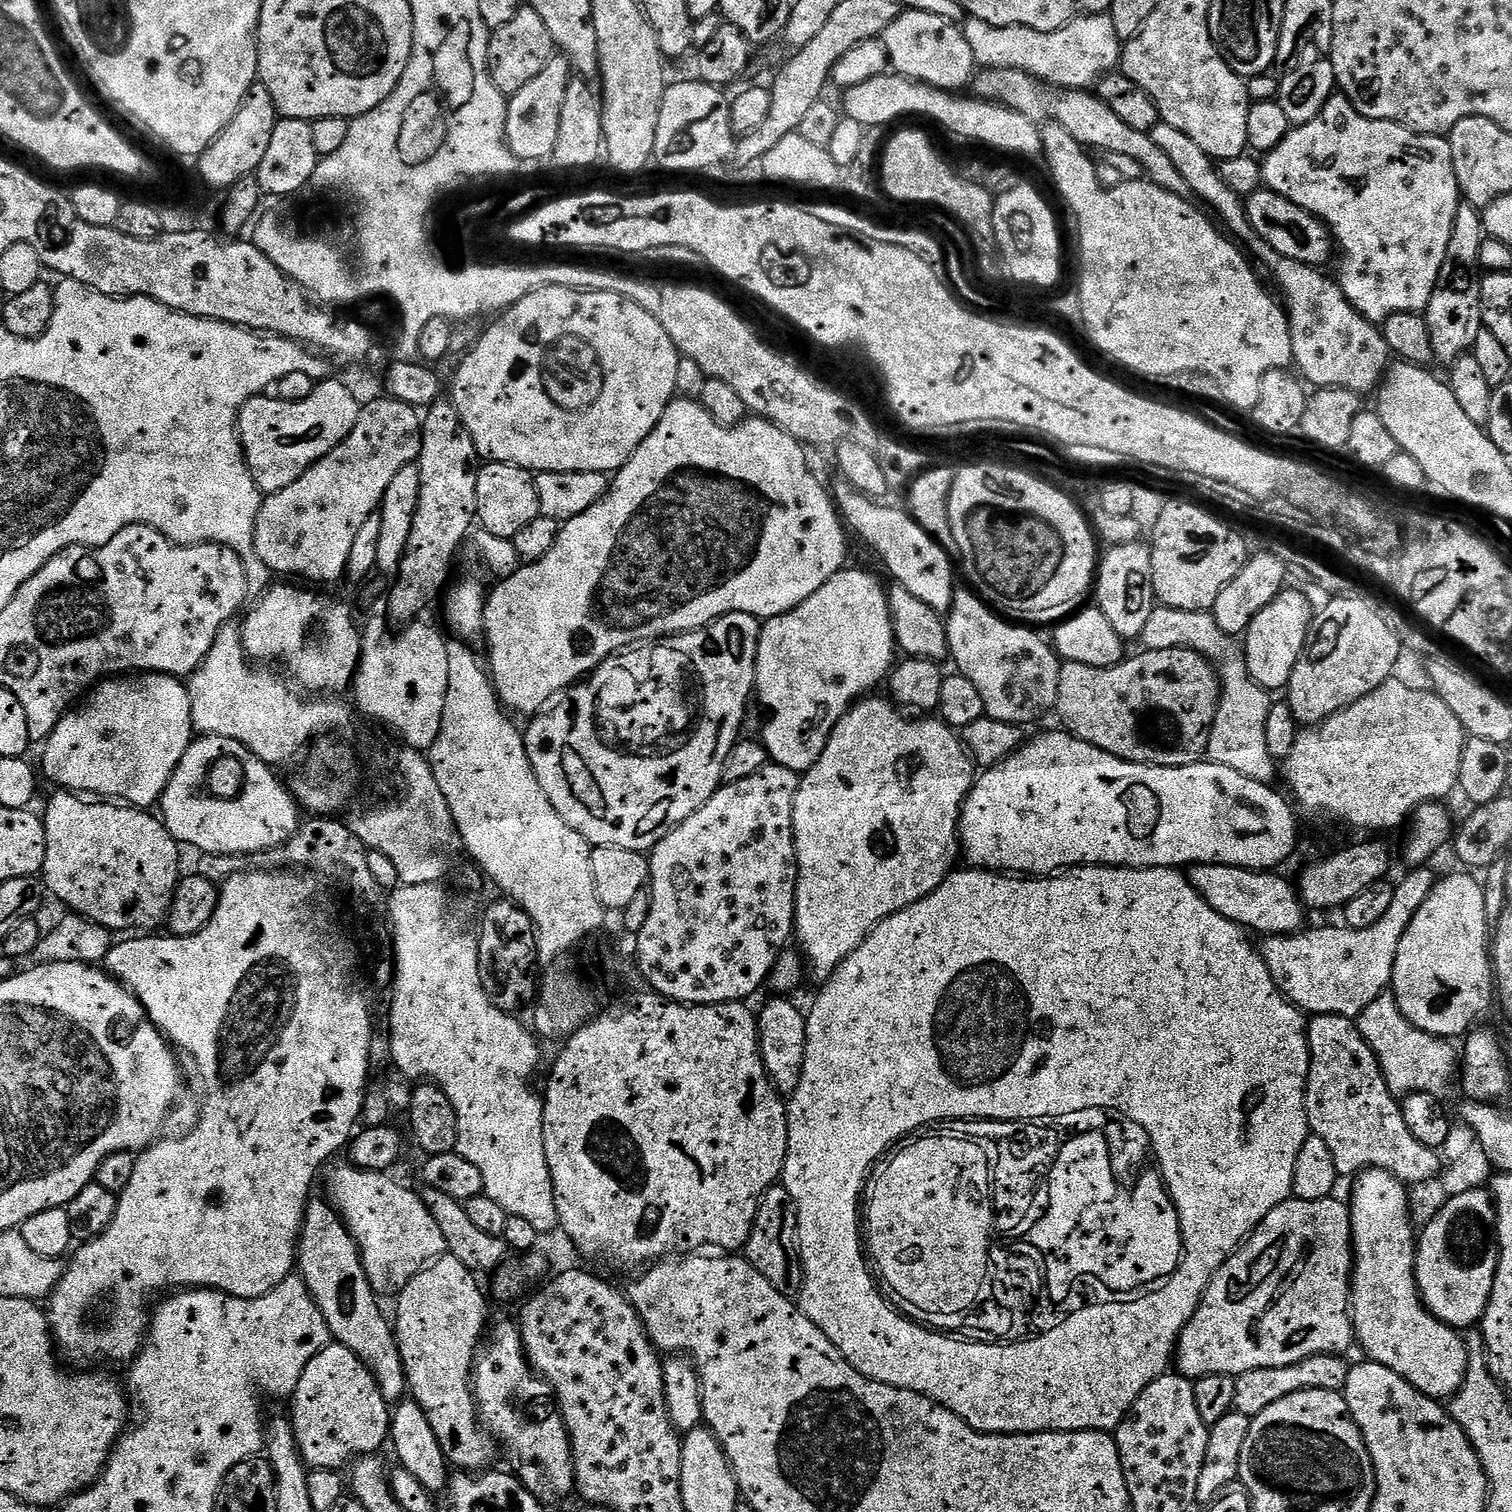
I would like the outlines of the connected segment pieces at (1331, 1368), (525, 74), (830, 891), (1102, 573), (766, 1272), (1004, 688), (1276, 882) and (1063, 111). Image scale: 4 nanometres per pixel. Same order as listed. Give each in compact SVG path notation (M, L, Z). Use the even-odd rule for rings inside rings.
M1318 1354L1310 1358L1302 1358L1302 1362L1294 1362L1290 1366L1277 1368L1259 1368L1236 1377L1234 1386L1234 1409L1247 1416L1257 1416L1266 1410L1266 1406L1278 1402L1278 1398L1286 1398L1290 1394L1298 1394L1302 1390L1330 1390L1340 1392L1346 1386L1346 1378L1350 1367L1343 1355Z
M527 6L520 8L513 20L506 22L506 26L495 29L488 37L488 73L494 86L498 86L505 98L518 94L518 90L522 90L526 82L542 74L542 66L546 66L553 55L550 30L546 30L536 11Z
M877 694L869 695L867 698L861 698L849 708L848 712L836 723L834 730L830 734L830 738L826 742L826 750L822 750L822 758L818 758L818 762L814 762L814 766L809 772L803 773L800 781L800 788L796 792L796 801L794 802L794 822L792 823L792 837L796 839L796 865L798 866L798 882L796 883L796 923L794 925L794 940L798 945L799 951L802 953L803 959L806 961L807 967L817 976L817 981L823 982L831 976L832 971L835 970L842 961L854 951L861 942L869 936L874 929L877 928L883 920L890 918L894 914L898 914L898 910L902 910L906 906L910 906L914 902L918 902L922 898L926 898L938 886L942 886L942 882L946 877L952 875L954 869L957 867L956 856L958 860L958 837L960 835L960 810L963 808L966 798L970 794L972 785L976 782L978 775L977 769L972 769L974 765L973 757L970 755L967 748L964 747L964 741L953 729L949 728L943 720L933 718L933 720L911 720L891 699L876 696Z
M1132 541L1109 547L1106 556L1101 557L1094 582L1094 600L1106 614L1110 626L1125 642L1135 641L1142 634L1146 618L1150 618L1155 603L1152 584L1152 549L1145 541Z
M782 1186L768 1189L760 1202L760 1213L756 1216L756 1224L747 1244L744 1245L743 1255L752 1263L754 1270L774 1286L782 1295L789 1298L799 1297L800 1287L804 1285L804 1267L800 1264L800 1245L794 1242L797 1235L796 1204L790 1198L790 1190Z
M972 590L968 592L953 591L952 604L946 614L948 651L955 660L957 671L968 678L978 689L982 697L985 715L994 721L1025 726L1040 719L1056 704L1058 674L1061 661L1051 643L1034 633L1026 626L1010 623L1000 617L991 607Z
M1194 864L1187 869L1187 880L1194 890L1202 894L1205 902L1222 918L1239 924L1249 933L1260 932L1264 936L1290 936L1305 927L1306 909L1300 899L1298 888L1272 870L1235 868L1225 864Z
M989 68L975 77L975 95L981 100L990 100L998 104L1007 104L1009 108L1026 114L1037 122L1048 121L1062 130L1069 132L1073 138L1084 145L1085 149L1101 148L1104 154L1127 154L1130 158L1142 162L1145 177L1153 184L1162 186L1162 190L1170 190L1182 197L1189 195L1182 174L1172 163L1170 157L1154 142L1154 138L1142 130L1133 130L1102 102L1099 96L1088 90L1078 88L1053 88L1036 77L1026 74L1021 68ZM981 75L981 76L980 76ZM980 76L980 77L979 77Z

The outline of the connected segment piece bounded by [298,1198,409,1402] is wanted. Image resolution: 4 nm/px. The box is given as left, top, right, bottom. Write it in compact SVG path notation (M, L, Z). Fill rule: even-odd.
M309 1199L308 1209L304 1211L304 1226L298 1241L298 1275L310 1290L326 1322L329 1337L358 1354L360 1361L372 1371L378 1390L382 1390L382 1398L399 1402L405 1399L409 1386L393 1325L389 1317L388 1320L384 1317L376 1301L379 1300L378 1293L366 1278L366 1270L360 1261L360 1248L348 1231L348 1225L327 1199L316 1199Z

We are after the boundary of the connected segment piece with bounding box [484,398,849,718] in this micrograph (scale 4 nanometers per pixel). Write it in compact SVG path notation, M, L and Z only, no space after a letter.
M673 399L662 414L658 426L650 430L646 442L642 442L642 446L634 450L632 457L619 472L611 477L607 494L588 510L582 510L578 518L563 521L554 546L550 546L550 554L538 562L520 566L512 576L501 579L496 589L491 589L488 605L484 607L484 636L488 640L486 664L490 669L492 685L496 687L496 695L500 697L505 709L513 713L521 712L527 718L535 717L543 713L561 693L592 673L602 661L625 651L629 646L655 642L669 634L705 628L719 616L731 612L750 614L761 621L771 616L781 616L794 610L794 606L806 602L810 594L817 592L826 581L834 578L834 574L841 572L846 564L844 559L848 556L849 537L829 489L827 492L820 485L804 452L807 452L805 445L766 419L746 418L733 428L727 428L717 424L699 402Z

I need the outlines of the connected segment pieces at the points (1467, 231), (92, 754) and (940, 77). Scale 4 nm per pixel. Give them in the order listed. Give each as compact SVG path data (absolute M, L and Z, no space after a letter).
M1467 202L1460 203L1458 214L1454 214L1454 230L1450 234L1450 246L1446 246L1446 258L1442 262L1434 294L1430 294L1428 307L1422 313L1429 327L1435 359L1444 366L1451 366L1460 356L1469 355L1478 334L1484 331L1480 251L1485 239L1481 209Z
M161 672L121 674L101 680L75 707L64 713L58 726L54 726L47 740L43 741L44 753L40 756L39 767L43 779L45 776L53 780L57 789L148 810L159 805L161 794L193 739L190 694L177 677Z
M901 11L900 17L890 26L882 37L891 67L899 75L909 80L930 84L933 88L960 90L964 83L971 81L977 67L970 45L966 43L963 27L957 21L938 18L938 14Z

